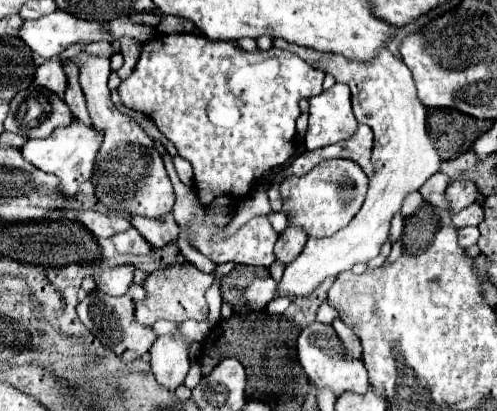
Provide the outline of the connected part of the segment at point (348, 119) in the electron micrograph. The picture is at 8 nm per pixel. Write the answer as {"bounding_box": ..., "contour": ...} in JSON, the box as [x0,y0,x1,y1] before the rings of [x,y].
{"bounding_box":[304,83,358,151],"contour":[[[336,83],[332,89],[310,99],[310,121],[304,145],[308,151],[322,149],[352,137],[356,127],[358,121],[350,105],[350,89],[344,83]]]}

